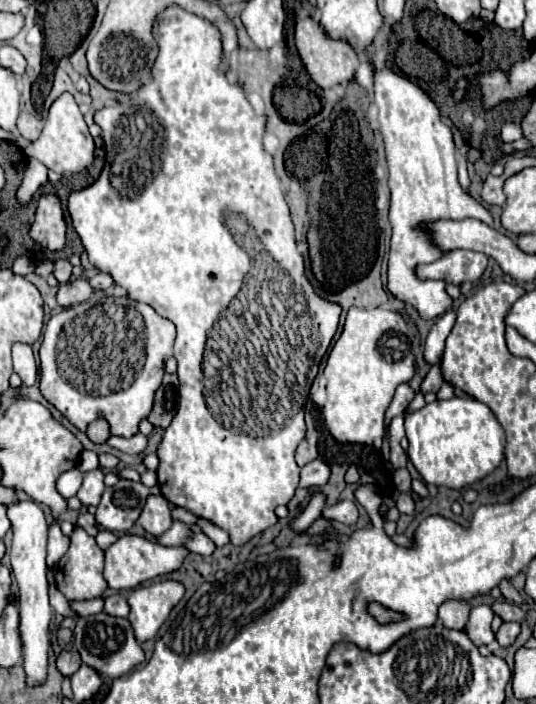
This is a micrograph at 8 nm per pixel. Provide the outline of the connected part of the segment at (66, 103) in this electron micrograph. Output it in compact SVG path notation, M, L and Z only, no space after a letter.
M64 93L52 103L40 139L34 141L30 147L26 147L26 153L60 175L76 175L92 165L94 149L96 149L94 139L88 131L88 125L84 121L74 97L70 93Z

